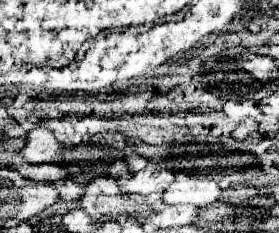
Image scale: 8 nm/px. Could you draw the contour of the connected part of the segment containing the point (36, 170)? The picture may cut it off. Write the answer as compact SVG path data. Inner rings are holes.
M22 162L16 170L30 180L42 180L42 182L54 182L60 178L68 178L68 170L62 164L28 164L28 162Z

